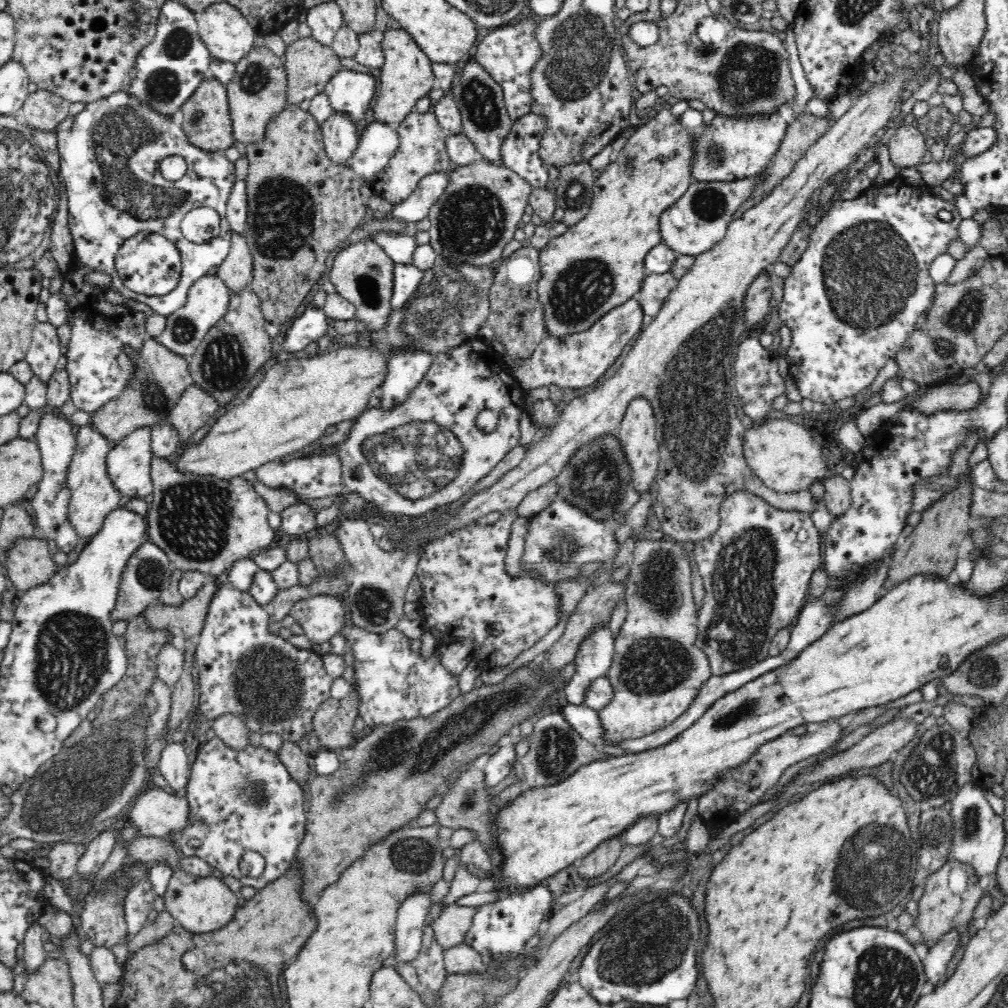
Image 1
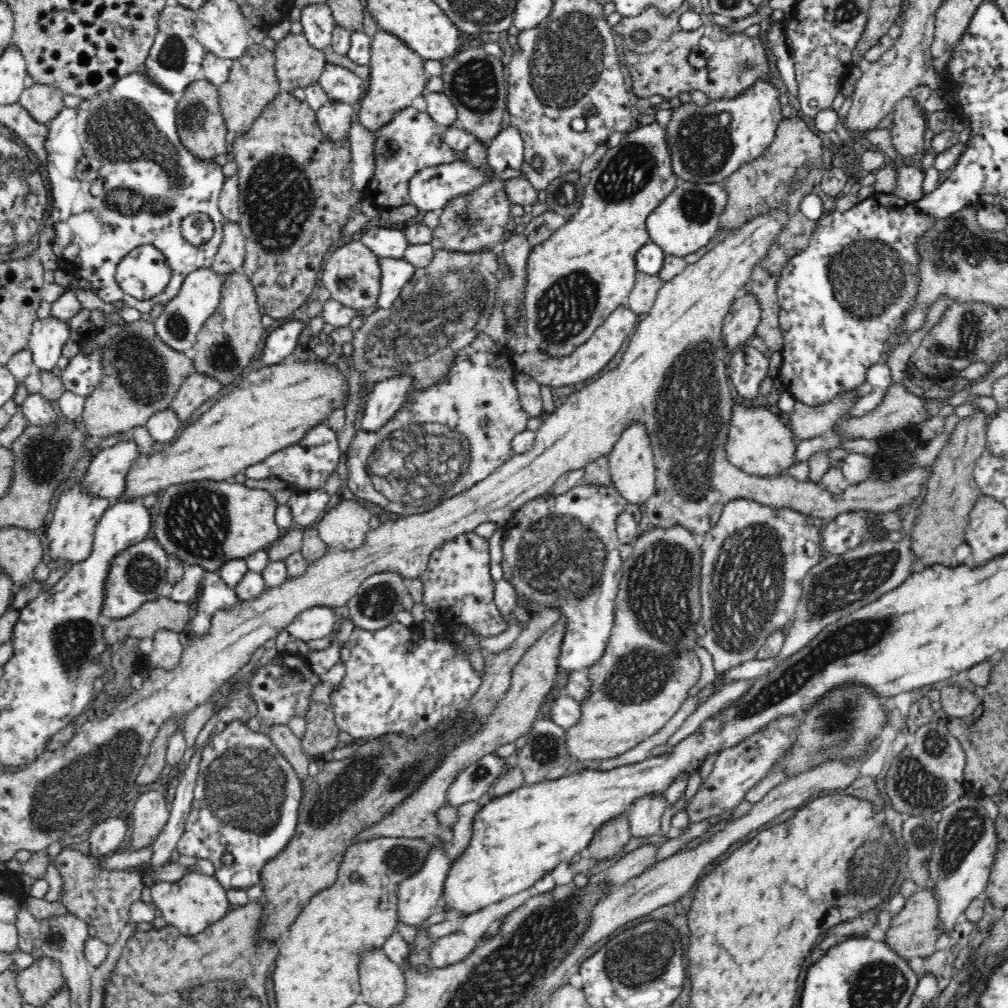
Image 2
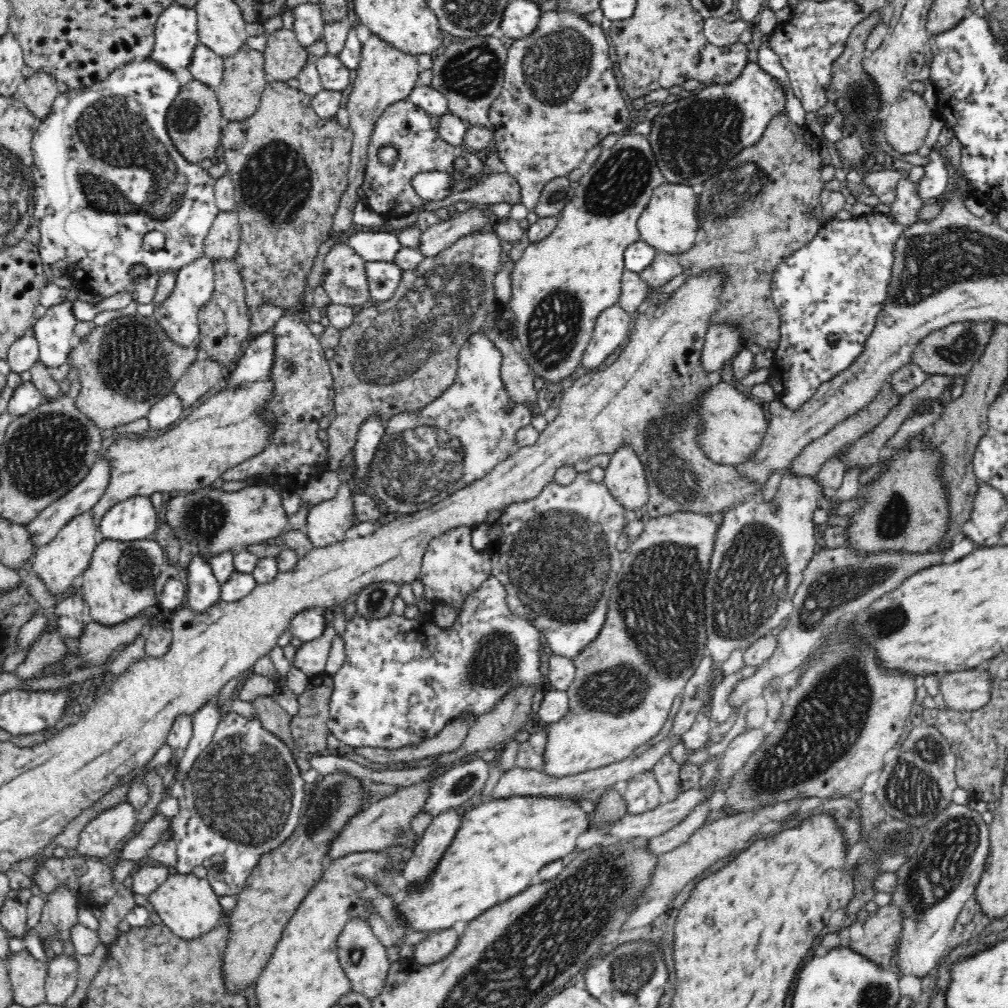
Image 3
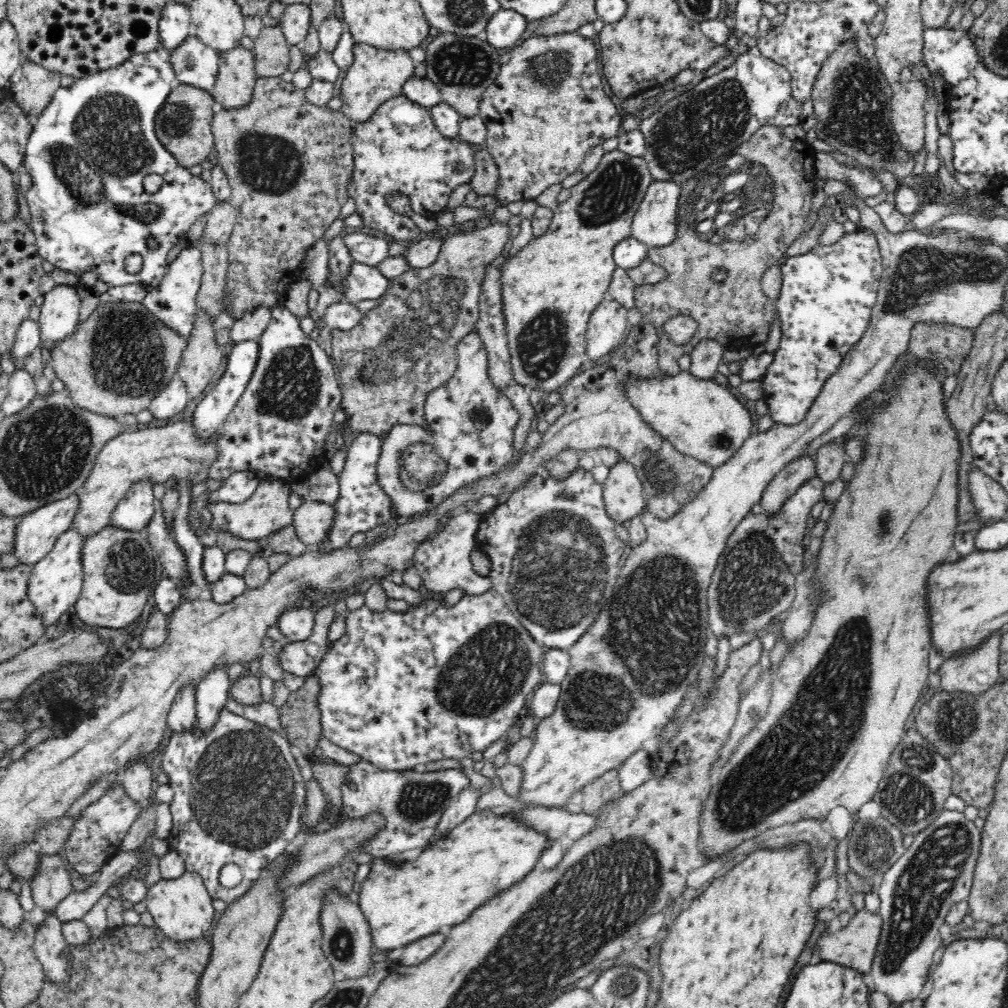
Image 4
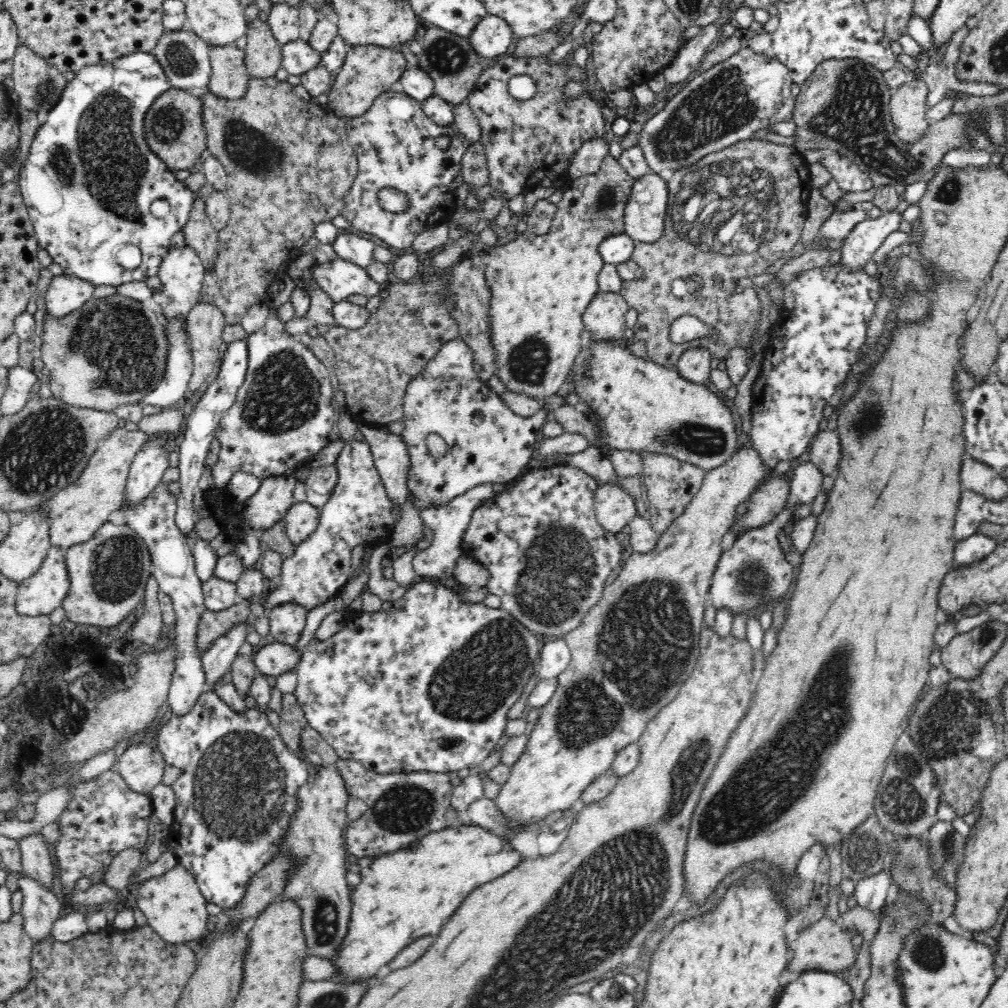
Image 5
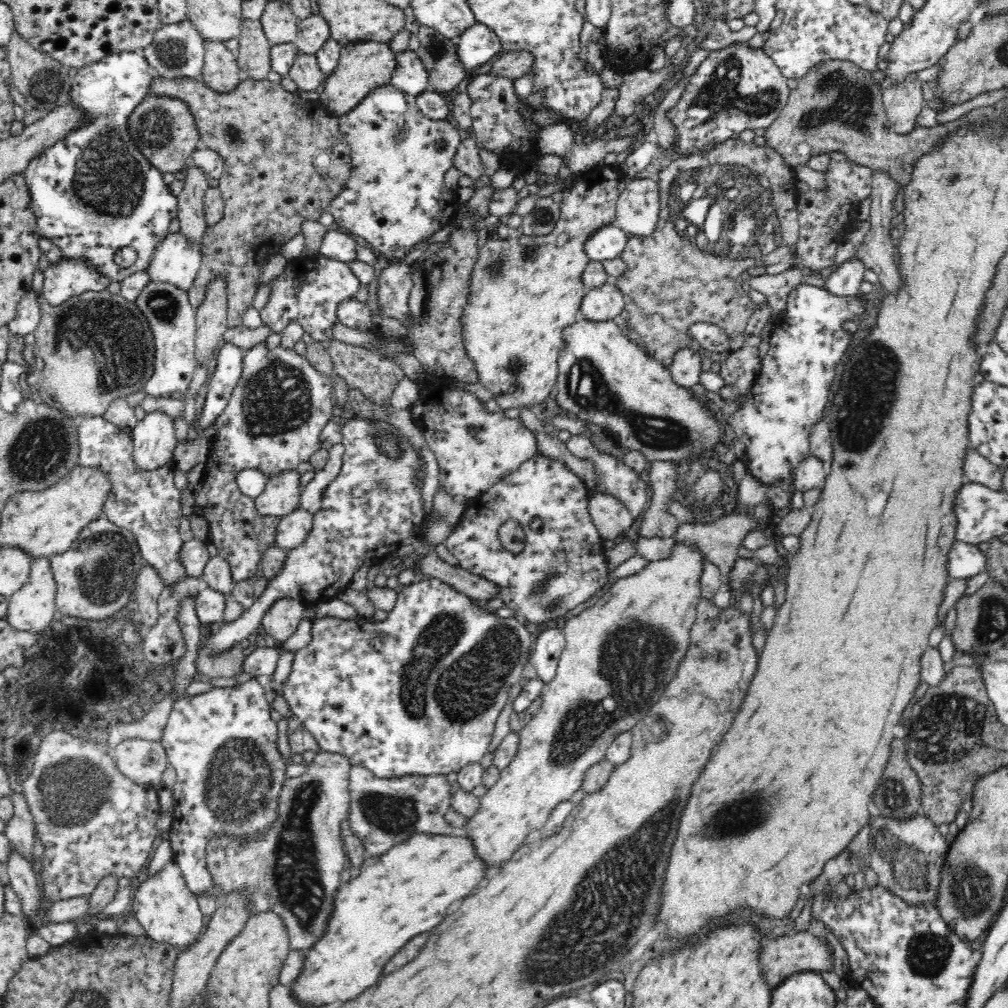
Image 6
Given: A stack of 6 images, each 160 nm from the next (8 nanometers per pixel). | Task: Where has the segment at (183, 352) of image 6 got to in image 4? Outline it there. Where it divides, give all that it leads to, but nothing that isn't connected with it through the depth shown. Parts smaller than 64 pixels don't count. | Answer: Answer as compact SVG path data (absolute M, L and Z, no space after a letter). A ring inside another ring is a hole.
M176 372L169 386L150 401L149 410L155 418L160 420L172 419L182 413L186 404L190 401L188 390L180 375Z

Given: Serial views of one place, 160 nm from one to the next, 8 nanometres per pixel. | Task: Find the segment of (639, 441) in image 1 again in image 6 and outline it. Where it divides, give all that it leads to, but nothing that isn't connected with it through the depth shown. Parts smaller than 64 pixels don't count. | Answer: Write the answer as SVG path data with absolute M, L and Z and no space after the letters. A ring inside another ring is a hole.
M598 491L590 497L588 513L601 540L613 540L628 530L635 518L612 495Z

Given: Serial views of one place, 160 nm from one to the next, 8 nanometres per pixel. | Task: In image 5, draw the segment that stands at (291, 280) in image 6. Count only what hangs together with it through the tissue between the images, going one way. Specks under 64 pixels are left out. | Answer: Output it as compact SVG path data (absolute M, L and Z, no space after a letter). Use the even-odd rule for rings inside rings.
M340 257L319 263L312 268L312 279L333 303L346 301L350 295L372 297L380 293L380 285L366 273L365 267L356 266Z

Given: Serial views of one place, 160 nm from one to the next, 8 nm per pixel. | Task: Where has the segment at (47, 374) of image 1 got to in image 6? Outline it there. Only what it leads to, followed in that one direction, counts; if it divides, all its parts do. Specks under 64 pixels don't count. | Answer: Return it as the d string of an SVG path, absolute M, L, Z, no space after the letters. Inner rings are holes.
M62 256L60 260L50 262L43 273L43 289L40 293L43 300L52 306L58 306L84 292L106 291L112 282L109 276L98 272L85 256Z

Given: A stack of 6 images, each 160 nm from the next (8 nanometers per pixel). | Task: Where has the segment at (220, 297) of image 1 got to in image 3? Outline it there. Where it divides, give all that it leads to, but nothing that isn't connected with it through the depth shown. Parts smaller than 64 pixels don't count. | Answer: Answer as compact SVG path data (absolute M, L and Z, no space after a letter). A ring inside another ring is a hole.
M204 255L182 266L177 272L174 288L168 294L168 298L154 303L153 317L176 344L192 346L198 342L200 334L198 310L210 300L212 290L214 290L212 259Z

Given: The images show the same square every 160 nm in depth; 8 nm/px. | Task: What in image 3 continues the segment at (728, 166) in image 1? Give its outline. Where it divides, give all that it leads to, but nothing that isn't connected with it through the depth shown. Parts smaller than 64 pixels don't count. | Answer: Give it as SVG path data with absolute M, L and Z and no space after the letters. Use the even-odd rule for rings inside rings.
M756 61L746 62L740 76L728 84L714 84L702 87L700 92L683 93L680 99L663 106L658 116L652 120L648 143L658 159L658 169L666 183L680 184L697 188L713 178L740 150L758 142L766 124L776 115L784 115L786 110L786 93L782 83L768 74Z

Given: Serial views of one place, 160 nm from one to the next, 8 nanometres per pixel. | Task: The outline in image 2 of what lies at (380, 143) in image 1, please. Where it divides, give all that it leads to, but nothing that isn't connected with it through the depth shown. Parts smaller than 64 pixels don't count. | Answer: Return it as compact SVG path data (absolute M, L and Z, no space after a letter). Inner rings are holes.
M354 122L348 128L348 132L351 144L352 182L358 191L364 193L374 172L374 133Z

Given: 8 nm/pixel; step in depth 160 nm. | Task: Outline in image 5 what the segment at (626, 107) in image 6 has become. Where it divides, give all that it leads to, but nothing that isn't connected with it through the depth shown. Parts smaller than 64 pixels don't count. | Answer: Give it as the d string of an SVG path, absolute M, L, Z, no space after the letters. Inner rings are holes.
M714 23L700 29L697 36L688 40L687 44L670 60L668 66L662 68L666 83L678 84L688 80L688 76L694 72L718 40L718 29Z

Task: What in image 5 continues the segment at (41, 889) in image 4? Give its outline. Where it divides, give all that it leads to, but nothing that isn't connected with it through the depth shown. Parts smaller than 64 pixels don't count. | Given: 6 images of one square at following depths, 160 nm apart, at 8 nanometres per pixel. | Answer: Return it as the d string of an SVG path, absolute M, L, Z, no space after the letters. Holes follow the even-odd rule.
M40 833L28 834L18 838L20 849L22 874L40 882L46 889L51 889L57 876L54 859L48 852L48 845Z

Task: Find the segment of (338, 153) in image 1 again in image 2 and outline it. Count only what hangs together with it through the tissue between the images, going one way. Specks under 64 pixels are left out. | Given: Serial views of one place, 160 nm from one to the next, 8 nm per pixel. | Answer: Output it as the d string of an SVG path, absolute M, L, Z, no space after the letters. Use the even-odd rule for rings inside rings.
M329 99L315 111L317 123L322 132L328 137L338 140L349 134L350 120L354 116L351 104Z

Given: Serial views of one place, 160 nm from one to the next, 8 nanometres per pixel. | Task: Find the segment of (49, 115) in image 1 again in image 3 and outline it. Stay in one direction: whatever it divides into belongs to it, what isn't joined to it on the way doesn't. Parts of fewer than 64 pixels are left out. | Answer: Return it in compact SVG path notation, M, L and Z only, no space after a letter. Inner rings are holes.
M34 72L17 88L16 99L26 105L36 118L42 119L48 114L50 106L58 96L56 78L46 72Z

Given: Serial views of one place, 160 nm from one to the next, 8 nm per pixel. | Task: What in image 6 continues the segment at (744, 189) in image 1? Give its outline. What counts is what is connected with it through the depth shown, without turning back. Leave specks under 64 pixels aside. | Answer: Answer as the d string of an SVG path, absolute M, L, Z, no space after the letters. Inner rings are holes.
M648 178L629 180L625 190L617 200L616 218L613 222L618 228L632 236L648 236L656 228L660 210L660 191L658 182Z

